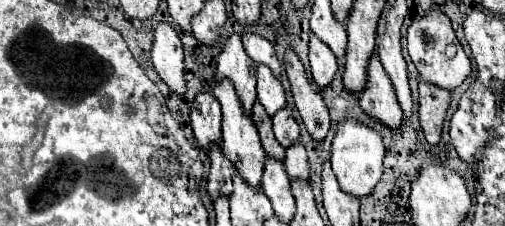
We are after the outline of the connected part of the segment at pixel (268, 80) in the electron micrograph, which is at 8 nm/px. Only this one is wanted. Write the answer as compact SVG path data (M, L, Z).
M266 64L258 66L258 88L256 90L258 90L260 104L266 108L270 116L274 116L286 104L282 82L270 72L270 68L266 68Z

